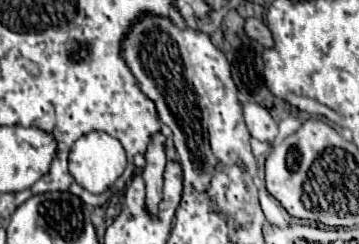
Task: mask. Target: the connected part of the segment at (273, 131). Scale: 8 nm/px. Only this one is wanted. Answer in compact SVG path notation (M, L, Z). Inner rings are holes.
M246 102L242 104L242 108L244 108L244 120L246 120L250 136L260 142L272 144L278 136L278 124L272 120L268 110L254 102Z

